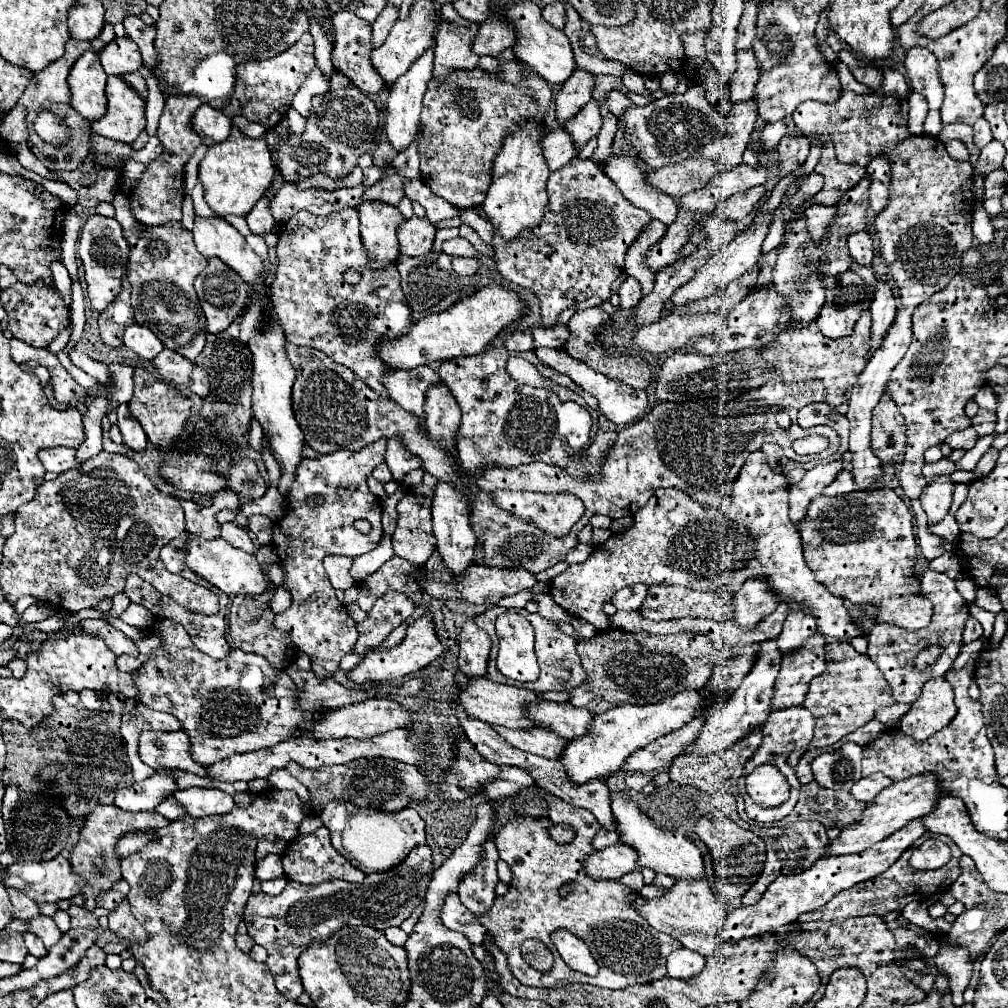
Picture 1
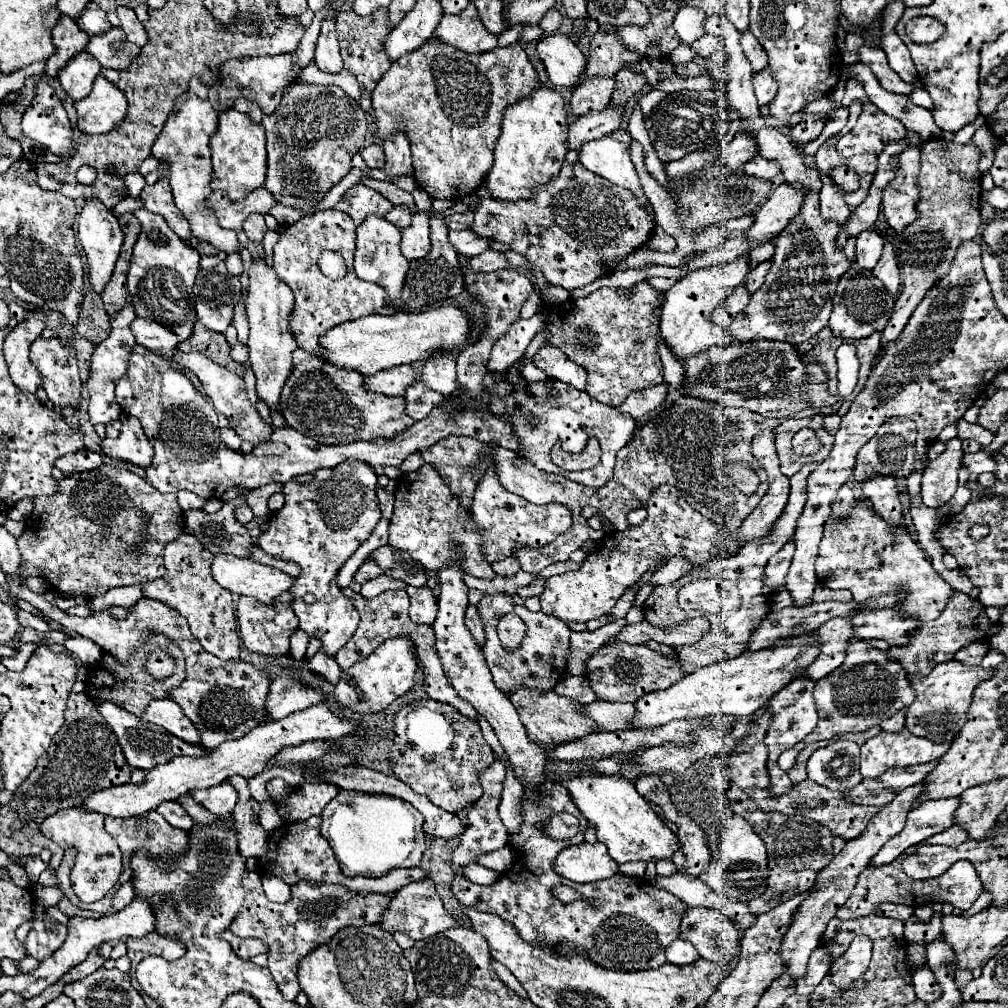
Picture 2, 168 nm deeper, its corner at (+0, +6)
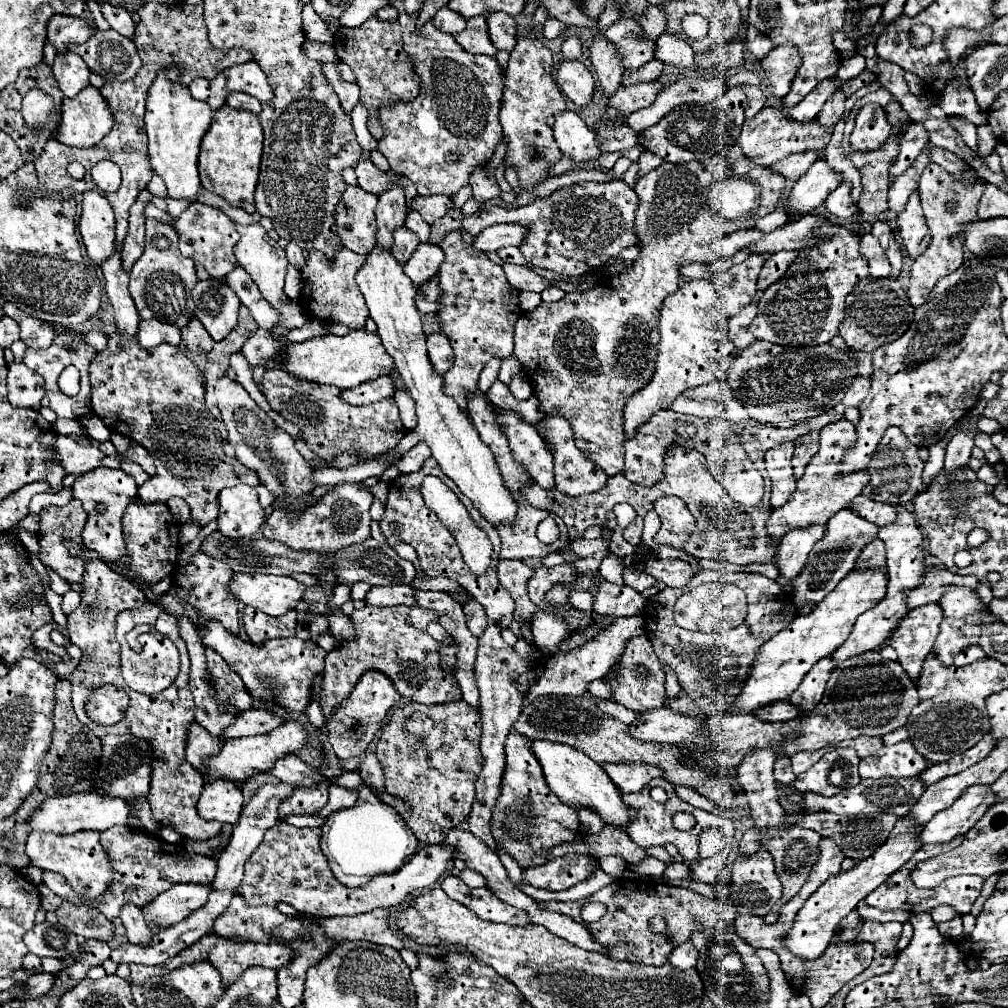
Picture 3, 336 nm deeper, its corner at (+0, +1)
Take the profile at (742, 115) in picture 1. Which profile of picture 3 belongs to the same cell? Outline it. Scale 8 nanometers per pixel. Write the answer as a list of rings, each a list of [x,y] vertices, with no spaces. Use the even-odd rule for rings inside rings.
[[[777,45],[763,61],[765,89],[775,99],[783,99],[789,93],[789,85],[793,81],[793,73],[797,73],[797,65],[801,65],[801,55],[793,45]]]

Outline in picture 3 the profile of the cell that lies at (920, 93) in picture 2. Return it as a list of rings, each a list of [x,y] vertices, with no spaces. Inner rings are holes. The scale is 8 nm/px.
[[[949,117],[949,121],[953,123],[953,127],[961,133],[961,137],[963,137],[963,141],[969,145],[969,149],[977,149],[977,135],[975,135],[975,131],[977,131],[977,127],[973,125],[973,123],[967,123],[965,119],[955,119],[955,117]]]

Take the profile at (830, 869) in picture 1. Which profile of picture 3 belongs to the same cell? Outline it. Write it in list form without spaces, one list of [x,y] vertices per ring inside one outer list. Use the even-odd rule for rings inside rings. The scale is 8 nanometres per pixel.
[[[973,785],[949,809],[937,813],[923,829],[921,843],[945,843],[957,835],[965,835],[991,805],[995,805],[989,785]]]

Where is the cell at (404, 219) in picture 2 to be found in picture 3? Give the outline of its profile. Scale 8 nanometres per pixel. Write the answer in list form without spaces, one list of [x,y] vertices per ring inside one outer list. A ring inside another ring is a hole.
[[[401,227],[401,229],[395,229],[393,239],[395,239],[395,245],[393,245],[391,253],[393,253],[393,257],[397,259],[397,263],[405,265],[405,261],[409,261],[409,257],[411,257],[413,251],[417,249],[419,237],[417,237],[413,231],[409,231],[407,227]]]

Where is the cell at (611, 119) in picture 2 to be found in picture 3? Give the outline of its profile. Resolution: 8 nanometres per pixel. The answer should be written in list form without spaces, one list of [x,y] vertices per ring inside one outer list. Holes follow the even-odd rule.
[[[649,81],[649,83],[637,83],[637,85],[621,85],[617,89],[617,93],[613,93],[613,97],[609,99],[609,109],[607,115],[611,119],[627,119],[633,111],[649,107],[657,93],[663,89],[663,85],[659,81]]]

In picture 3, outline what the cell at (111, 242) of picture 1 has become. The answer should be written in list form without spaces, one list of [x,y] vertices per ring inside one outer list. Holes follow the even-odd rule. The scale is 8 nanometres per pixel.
[[[101,191],[83,193],[83,213],[79,229],[87,255],[93,263],[101,265],[115,251],[115,217],[109,201]]]

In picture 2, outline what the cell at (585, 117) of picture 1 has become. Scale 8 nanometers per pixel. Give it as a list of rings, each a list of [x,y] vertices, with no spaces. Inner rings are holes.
[[[591,78],[573,90],[569,100],[571,114],[583,116],[589,112],[601,112],[609,106],[613,94],[613,78]]]

